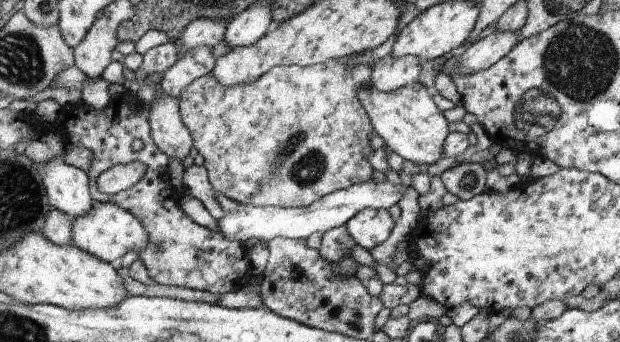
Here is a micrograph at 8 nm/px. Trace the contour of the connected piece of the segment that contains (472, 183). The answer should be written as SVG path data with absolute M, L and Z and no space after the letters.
M461 162L460 164L455 164L444 170L439 177L443 182L446 191L456 195L459 200L471 199L474 195L481 194L485 191L485 170L481 164L475 162Z

